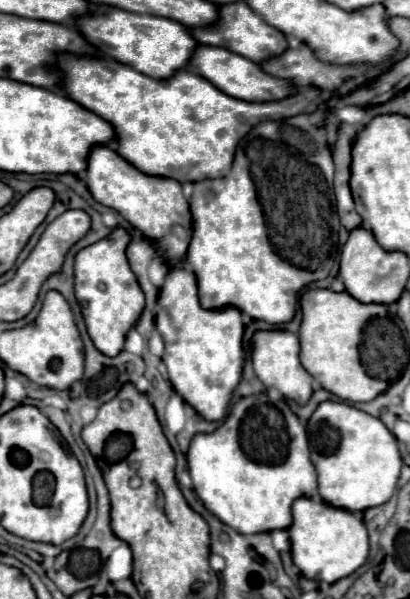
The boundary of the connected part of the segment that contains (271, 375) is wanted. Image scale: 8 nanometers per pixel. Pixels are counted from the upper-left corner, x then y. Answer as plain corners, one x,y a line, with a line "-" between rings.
256,331
252,337
252,363
254,363
254,371
258,375
258,379
266,385
266,387
276,387
284,397
298,401
300,405
304,405
314,387
312,387
312,375
302,367
300,359
298,359
298,335
290,333
290,331

